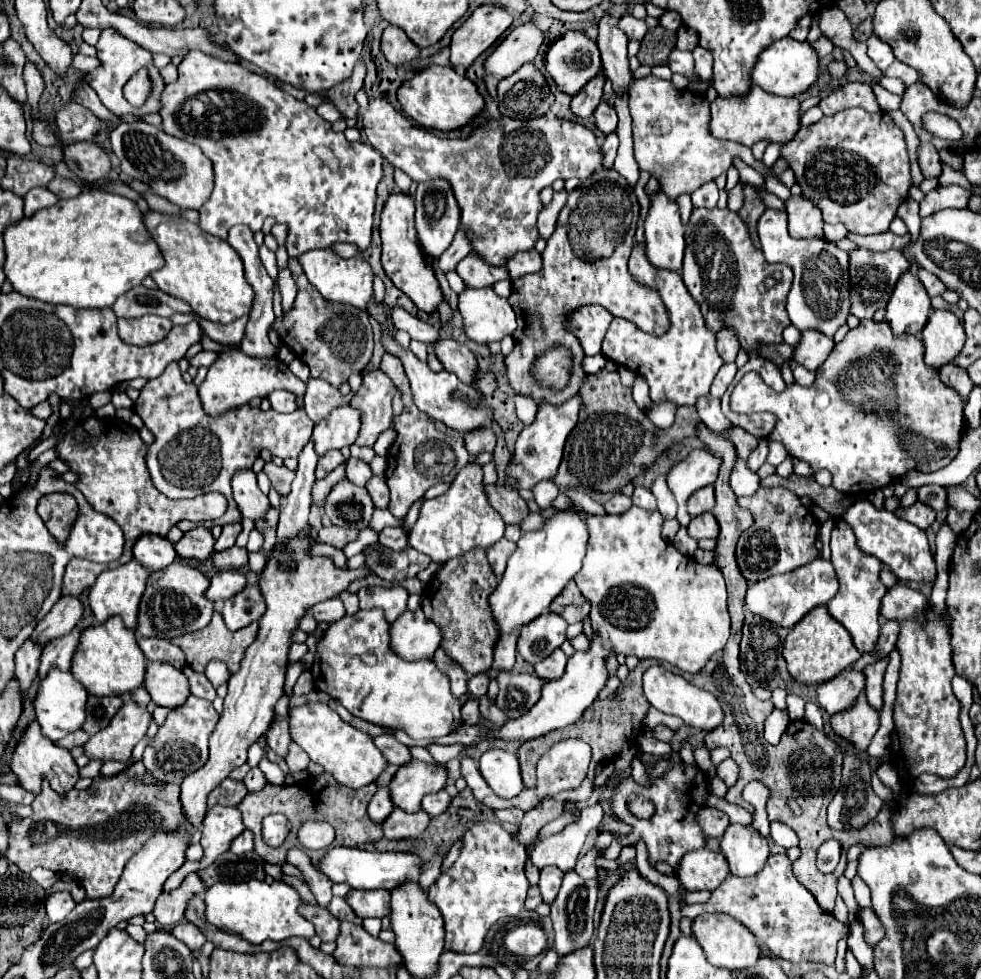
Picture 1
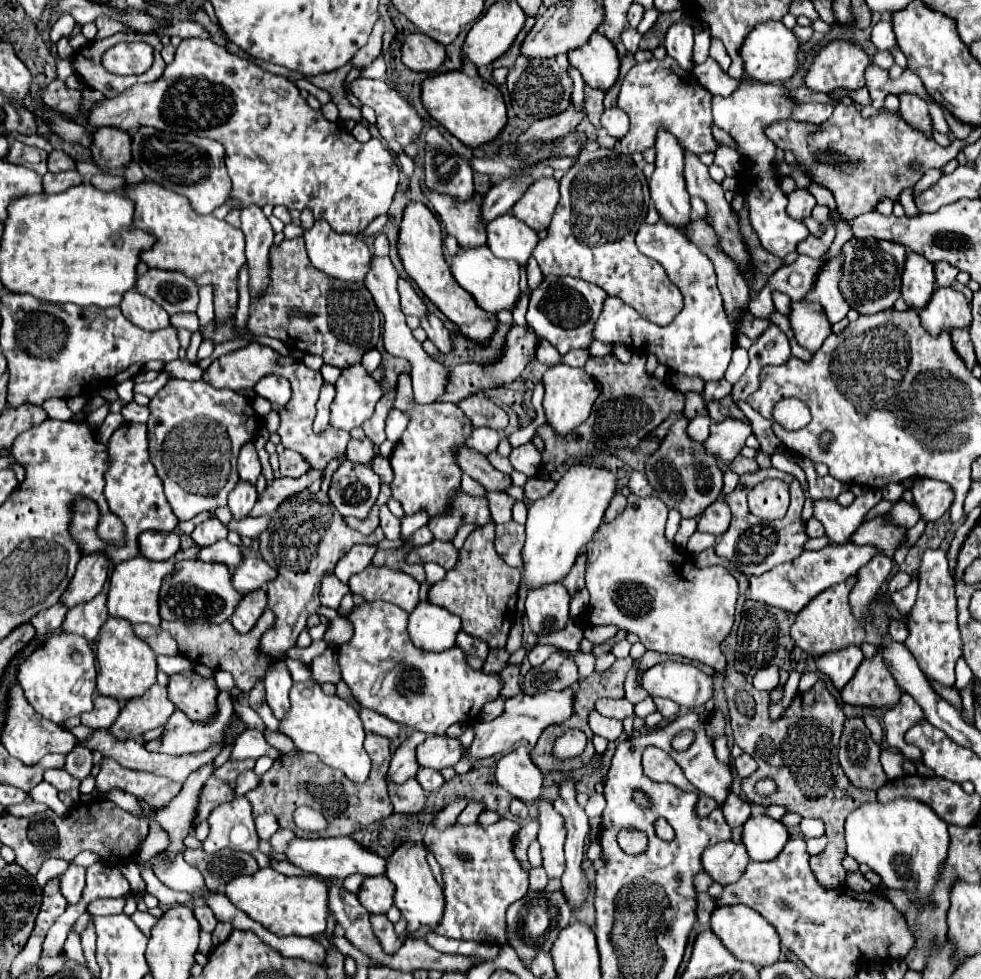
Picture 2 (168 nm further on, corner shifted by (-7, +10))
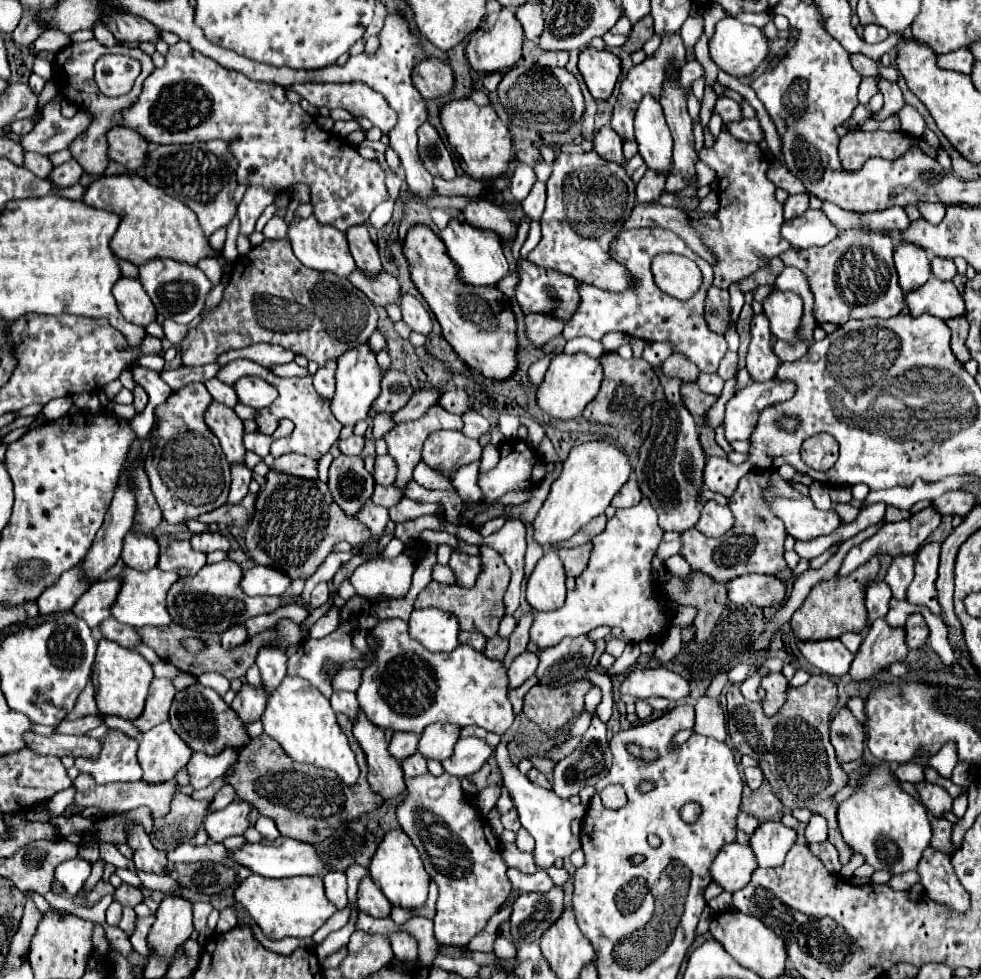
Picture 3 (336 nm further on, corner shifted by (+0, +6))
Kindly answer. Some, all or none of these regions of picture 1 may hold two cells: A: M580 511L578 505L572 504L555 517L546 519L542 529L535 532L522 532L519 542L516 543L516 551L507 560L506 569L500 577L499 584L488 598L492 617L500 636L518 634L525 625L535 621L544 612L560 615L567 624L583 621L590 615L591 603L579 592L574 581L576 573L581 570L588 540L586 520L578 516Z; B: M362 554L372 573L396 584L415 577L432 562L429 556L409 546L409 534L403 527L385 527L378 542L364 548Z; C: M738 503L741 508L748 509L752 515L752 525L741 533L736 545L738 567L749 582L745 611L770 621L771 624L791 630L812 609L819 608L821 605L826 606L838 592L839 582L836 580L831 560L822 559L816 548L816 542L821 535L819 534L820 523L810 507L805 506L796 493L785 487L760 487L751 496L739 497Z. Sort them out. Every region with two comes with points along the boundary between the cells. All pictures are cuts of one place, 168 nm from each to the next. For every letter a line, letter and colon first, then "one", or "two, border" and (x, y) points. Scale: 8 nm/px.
A: two, border (573, 580), (547, 606), (546, 611)
B: two, border (377, 542), (395, 550), (401, 550), (408, 546)
C: two, border (819, 557), (816, 556), (809, 563), (788, 572), (772, 574), (749, 583)

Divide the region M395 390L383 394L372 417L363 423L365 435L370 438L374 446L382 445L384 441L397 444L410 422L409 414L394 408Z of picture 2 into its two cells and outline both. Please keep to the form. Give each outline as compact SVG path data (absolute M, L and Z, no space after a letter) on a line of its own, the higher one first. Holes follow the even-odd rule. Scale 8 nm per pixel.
M395 390L383 394L380 401L376 404L376 408L372 417L363 423L362 428L365 435L370 438L374 446L382 445L387 440L385 433L385 420L388 412L393 406L395 398Z
M392 406L385 420L387 440L391 441L392 444L397 444L404 434L404 430L407 429L408 422L410 422L409 414L399 411Z

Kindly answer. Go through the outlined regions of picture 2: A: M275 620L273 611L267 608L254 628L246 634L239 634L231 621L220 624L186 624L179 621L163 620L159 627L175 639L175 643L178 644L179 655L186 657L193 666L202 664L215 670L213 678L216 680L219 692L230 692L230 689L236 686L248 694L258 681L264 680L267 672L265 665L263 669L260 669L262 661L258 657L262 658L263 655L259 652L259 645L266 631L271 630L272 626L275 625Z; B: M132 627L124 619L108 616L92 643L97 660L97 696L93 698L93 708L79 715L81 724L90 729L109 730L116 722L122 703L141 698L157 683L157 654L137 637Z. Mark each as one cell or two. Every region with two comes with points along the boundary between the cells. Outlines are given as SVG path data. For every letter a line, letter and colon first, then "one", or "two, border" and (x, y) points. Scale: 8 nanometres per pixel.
A: two, border (215, 670), (218, 668), (226, 670), (231, 675), (235, 685)
B: two, border (97, 694), (110, 696), (121, 703)

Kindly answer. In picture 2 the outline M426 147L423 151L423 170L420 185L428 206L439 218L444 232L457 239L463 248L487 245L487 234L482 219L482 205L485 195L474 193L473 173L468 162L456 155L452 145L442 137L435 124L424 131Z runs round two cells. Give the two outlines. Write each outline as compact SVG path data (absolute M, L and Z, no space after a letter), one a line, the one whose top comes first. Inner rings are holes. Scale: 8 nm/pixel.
M435 124L428 131L424 131L426 147L423 151L423 170L426 185L429 189L444 194L455 196L456 200L469 199L474 192L473 173L468 162L464 161L462 157L456 155L456 151L452 149L452 145L442 137Z
M424 175L420 185L429 208L439 218L444 232L456 238L459 246L471 248L487 245L481 210L485 195L473 192L469 199L456 200L453 195L429 189Z

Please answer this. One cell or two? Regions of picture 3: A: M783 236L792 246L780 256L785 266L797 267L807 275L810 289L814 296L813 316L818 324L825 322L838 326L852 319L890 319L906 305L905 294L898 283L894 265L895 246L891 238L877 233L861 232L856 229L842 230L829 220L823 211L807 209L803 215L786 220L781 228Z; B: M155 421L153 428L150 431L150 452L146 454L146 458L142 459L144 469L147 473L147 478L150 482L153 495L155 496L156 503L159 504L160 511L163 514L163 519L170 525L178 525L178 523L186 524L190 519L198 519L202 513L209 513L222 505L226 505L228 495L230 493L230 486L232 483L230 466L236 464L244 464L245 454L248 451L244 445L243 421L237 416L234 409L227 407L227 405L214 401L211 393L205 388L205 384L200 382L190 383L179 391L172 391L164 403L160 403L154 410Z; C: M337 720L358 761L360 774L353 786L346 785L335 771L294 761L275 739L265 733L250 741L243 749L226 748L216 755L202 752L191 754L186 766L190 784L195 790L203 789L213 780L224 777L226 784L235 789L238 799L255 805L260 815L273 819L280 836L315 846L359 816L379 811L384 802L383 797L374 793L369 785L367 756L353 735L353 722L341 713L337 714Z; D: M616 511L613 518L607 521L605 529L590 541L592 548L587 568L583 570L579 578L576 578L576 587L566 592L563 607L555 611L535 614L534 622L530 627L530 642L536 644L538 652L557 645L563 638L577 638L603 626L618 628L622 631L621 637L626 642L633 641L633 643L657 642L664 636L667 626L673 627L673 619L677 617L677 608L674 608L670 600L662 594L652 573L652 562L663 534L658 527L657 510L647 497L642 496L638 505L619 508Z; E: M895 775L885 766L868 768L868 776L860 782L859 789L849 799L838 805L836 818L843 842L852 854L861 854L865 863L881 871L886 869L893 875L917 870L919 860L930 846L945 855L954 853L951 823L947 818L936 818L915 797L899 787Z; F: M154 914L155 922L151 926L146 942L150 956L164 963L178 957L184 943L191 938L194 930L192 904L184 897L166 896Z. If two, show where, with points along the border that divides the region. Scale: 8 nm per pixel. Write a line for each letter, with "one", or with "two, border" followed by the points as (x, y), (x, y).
A: two, border (842, 230), (835, 238), (821, 246), (811, 246), (804, 249), (792, 248)
B: two, border (213, 401), (206, 409), (205, 421), (218, 438), (222, 453), (230, 465)
C: two, border (242, 749), (237, 762), (225, 776)
D: one
E: two, border (930, 816), (930, 827), (932, 830), (930, 845)
F: one

